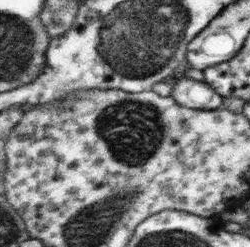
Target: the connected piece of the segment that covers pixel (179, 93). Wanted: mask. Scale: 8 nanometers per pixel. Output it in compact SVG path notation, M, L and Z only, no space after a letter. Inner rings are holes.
M181 77L171 92L173 99L178 100L183 107L197 110L223 108L223 96L215 93L204 81Z

